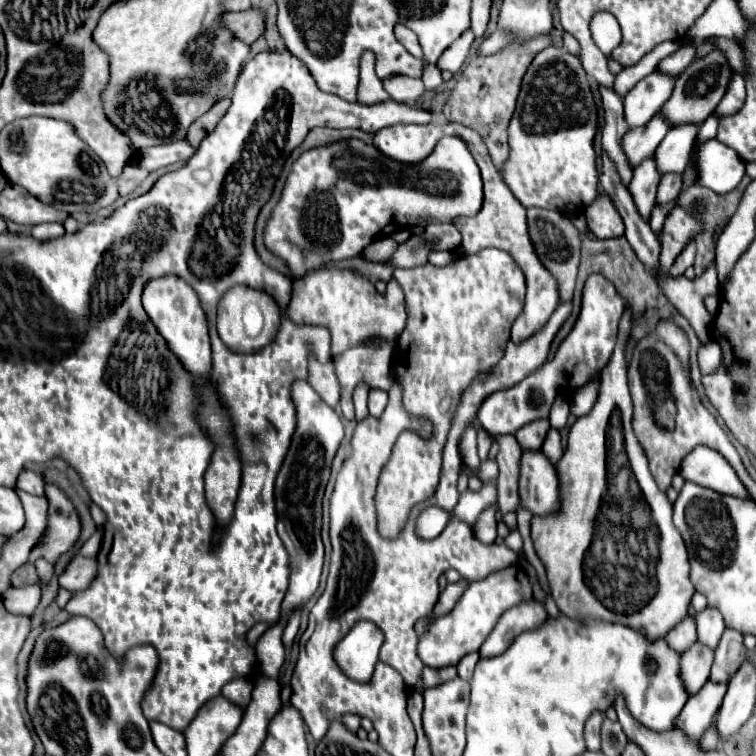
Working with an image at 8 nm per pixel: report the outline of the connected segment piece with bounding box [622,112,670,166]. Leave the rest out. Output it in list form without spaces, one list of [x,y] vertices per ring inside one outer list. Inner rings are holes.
[[[660,112],[646,126],[636,128],[636,130],[630,128],[622,140],[622,148],[624,148],[630,164],[638,166],[644,158],[652,156],[656,152],[658,144],[664,140],[668,130],[670,130],[670,122]]]

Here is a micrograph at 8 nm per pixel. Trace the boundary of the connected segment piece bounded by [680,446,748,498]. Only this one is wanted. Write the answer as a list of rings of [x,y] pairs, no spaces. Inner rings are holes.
[[[706,446],[694,448],[680,466],[680,476],[686,482],[696,482],[698,486],[708,486],[720,494],[748,498],[746,488],[736,478],[736,472],[724,458]]]

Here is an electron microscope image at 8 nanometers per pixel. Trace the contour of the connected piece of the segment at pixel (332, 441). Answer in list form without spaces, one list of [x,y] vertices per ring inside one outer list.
[[[296,380],[292,384],[292,400],[296,406],[296,430],[292,434],[292,444],[278,472],[276,488],[274,488],[278,520],[286,528],[286,534],[278,534],[278,536],[284,542],[288,556],[290,556],[290,568],[292,568],[290,588],[282,602],[282,620],[274,624],[268,632],[264,632],[264,636],[256,644],[256,656],[258,656],[260,670],[272,678],[278,676],[278,670],[284,662],[282,630],[286,626],[288,616],[292,614],[292,610],[304,606],[320,584],[322,562],[324,562],[324,546],[320,538],[322,496],[324,496],[324,488],[330,476],[332,458],[344,438],[342,420],[328,404],[320,400],[320,396],[312,390],[312,386],[306,380]]]

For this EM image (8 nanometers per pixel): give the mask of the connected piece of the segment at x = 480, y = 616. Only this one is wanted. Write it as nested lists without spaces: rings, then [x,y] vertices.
[[[508,566],[504,570],[492,572],[484,580],[470,582],[468,590],[462,594],[462,598],[458,600],[458,604],[454,606],[452,612],[430,620],[430,624],[426,626],[426,632],[418,638],[418,648],[416,648],[418,658],[426,666],[432,666],[432,668],[444,668],[444,666],[458,664],[462,660],[462,656],[480,650],[482,642],[488,638],[488,634],[496,626],[498,618],[508,608],[512,608],[524,600],[532,600],[532,590],[530,590],[530,582],[520,566]]]

